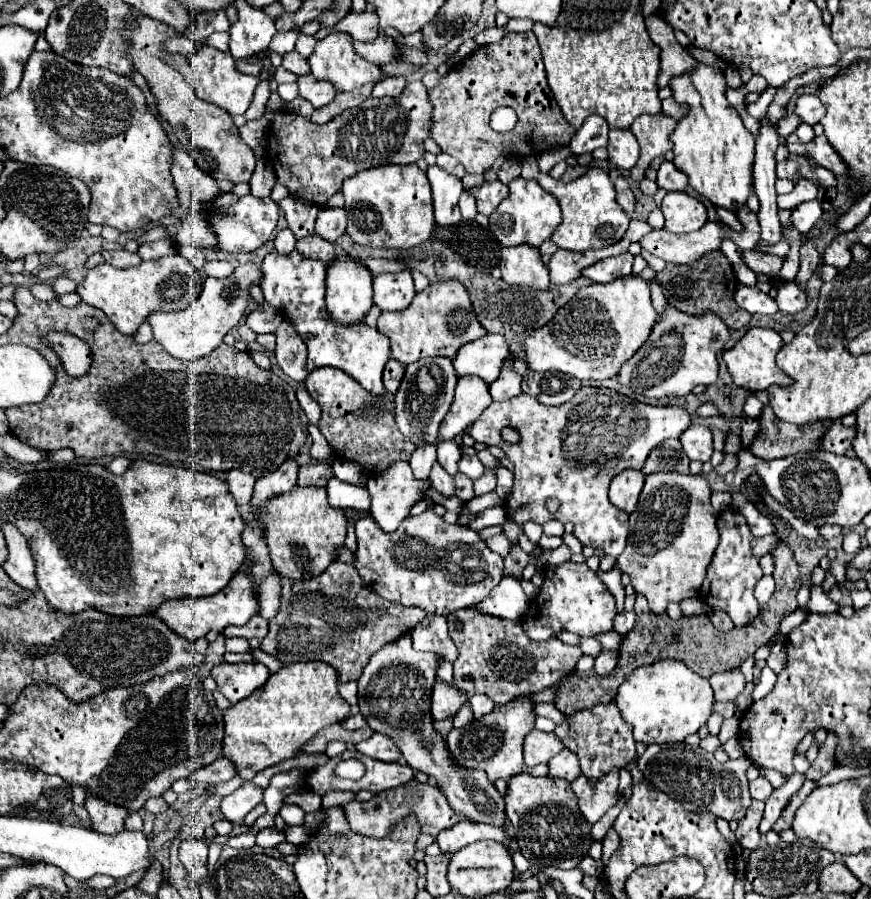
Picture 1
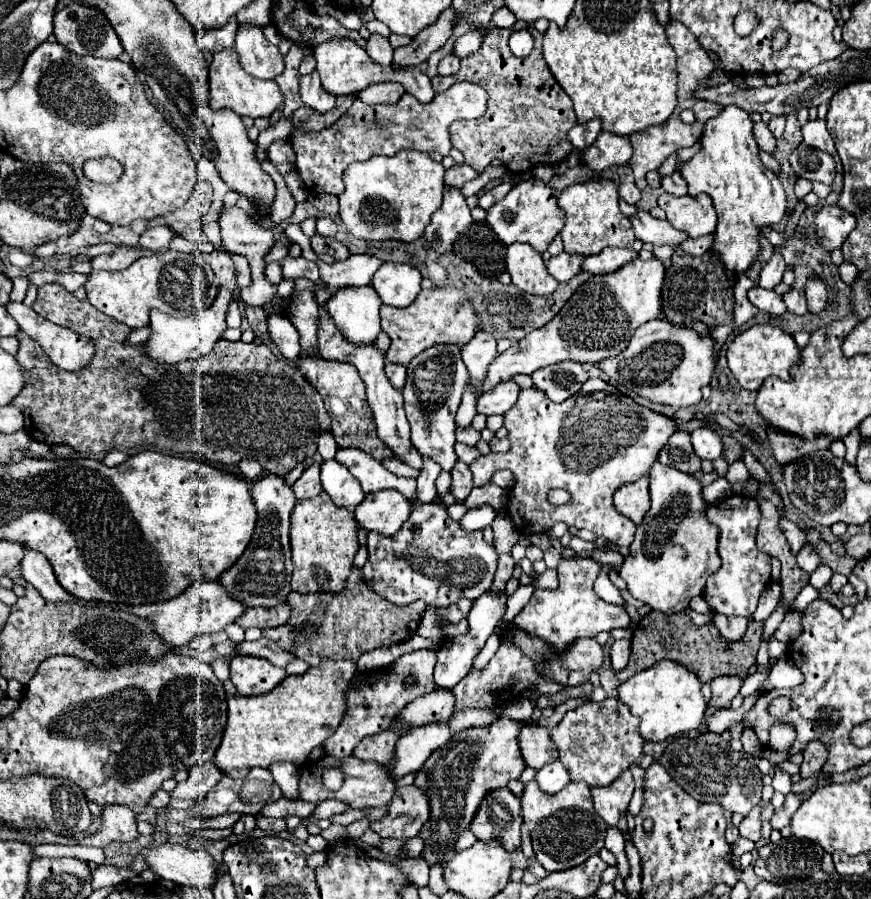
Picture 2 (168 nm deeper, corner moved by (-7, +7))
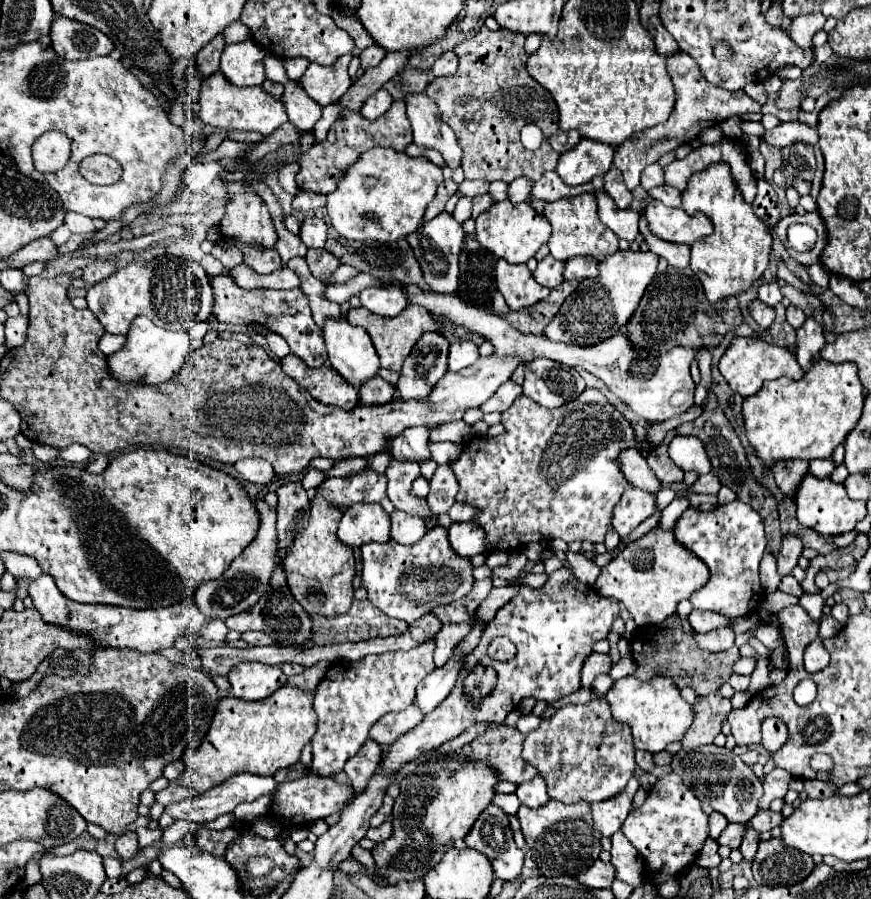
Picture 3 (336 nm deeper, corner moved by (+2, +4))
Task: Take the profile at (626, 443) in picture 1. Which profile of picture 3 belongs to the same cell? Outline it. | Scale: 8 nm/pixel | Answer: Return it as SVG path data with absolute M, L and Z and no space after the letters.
M589 387L579 395L579 399L559 409L541 407L529 397L519 395L519 399L515 399L515 403L503 413L501 423L505 433L497 437L473 437L463 445L459 459L451 463L459 481L459 493L455 499L477 509L473 523L485 531L485 553L515 551L531 541L603 541L611 527L613 507L627 485L617 455L623 449L637 447L631 423L605 399L603 393Z

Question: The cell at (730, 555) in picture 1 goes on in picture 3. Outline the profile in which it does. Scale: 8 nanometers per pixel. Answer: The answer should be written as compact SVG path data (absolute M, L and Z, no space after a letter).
M733 501L719 505L709 513L687 507L675 521L673 533L677 541L695 553L711 571L709 581L691 595L695 609L715 611L725 617L741 617L753 613L763 601L763 589L759 583L759 563L767 547L761 515L747 503Z

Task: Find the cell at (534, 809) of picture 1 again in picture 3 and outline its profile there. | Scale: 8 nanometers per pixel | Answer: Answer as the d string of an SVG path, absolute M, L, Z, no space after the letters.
M551 799L547 805L539 809L527 809L521 805L517 817L521 823L521 831L525 835L525 841L527 841L529 855L537 863L541 875L577 877L579 873L587 871L587 867L591 867L595 859L599 859L601 835L593 827L591 807L587 803L565 805L565 803L557 803Z

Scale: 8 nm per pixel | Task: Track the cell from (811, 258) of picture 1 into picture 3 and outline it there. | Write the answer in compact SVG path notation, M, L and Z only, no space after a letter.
M807 319L803 327L797 329L797 353L795 353L799 365L805 372L813 367L813 361L823 349L823 345L825 337L821 325L815 319Z

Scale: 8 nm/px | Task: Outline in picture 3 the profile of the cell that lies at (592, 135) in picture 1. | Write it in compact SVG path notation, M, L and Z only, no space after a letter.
M557 131L555 135L549 137L549 143L557 153L565 153L573 149L579 143L579 139L581 139L579 131Z

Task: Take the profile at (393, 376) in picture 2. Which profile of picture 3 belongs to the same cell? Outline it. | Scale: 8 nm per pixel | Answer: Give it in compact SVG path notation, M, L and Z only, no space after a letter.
M381 377L369 379L367 383L363 383L363 387L359 387L359 405L363 407L389 403L393 401L393 397L395 397L395 387Z

